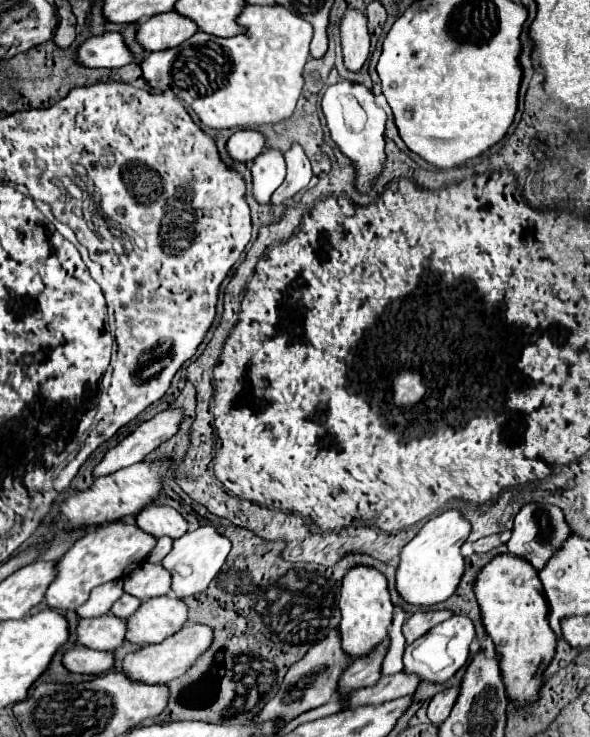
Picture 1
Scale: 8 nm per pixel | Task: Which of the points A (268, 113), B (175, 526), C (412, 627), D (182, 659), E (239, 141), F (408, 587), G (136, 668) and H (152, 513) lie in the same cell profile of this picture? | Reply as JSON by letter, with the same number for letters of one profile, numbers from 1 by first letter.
{"A":1,"B":2,"C":3,"D":4,"E":5,"F":6,"G":4,"H":2}

